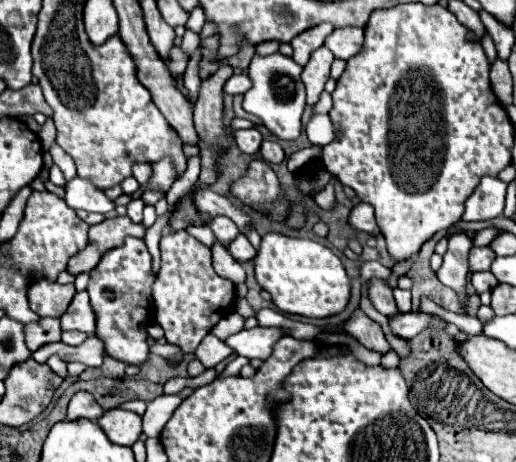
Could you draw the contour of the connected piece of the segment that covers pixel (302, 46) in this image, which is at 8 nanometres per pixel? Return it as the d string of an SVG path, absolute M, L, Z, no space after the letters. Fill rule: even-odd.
M316 25L300 35L296 35L296 39L292 39L292 47L294 47L294 55L292 59L298 63L298 65L306 65L312 51L316 51L318 47L324 45L324 39L334 31L334 25Z

